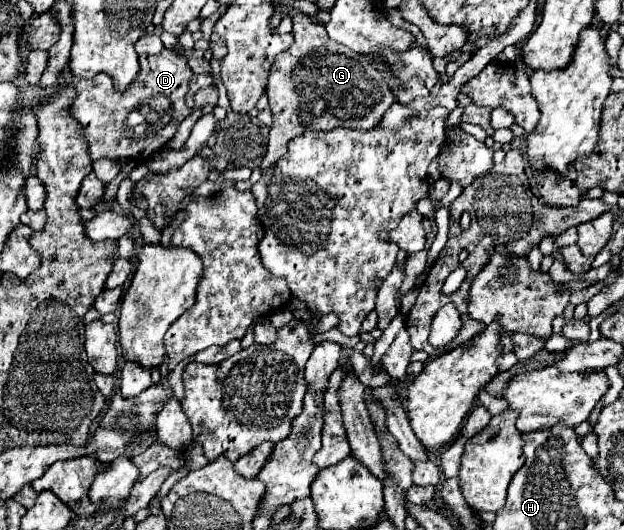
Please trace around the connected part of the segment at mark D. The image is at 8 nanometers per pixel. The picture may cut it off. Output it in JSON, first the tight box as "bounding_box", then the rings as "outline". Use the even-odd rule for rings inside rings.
{"bounding_box":[70,49,194,161],"outline":[[[164,49],[158,55],[142,55],[140,65],[142,69],[138,77],[124,93],[114,91],[112,81],[104,73],[94,79],[72,79],[78,97],[70,107],[70,115],[82,125],[84,137],[90,145],[90,157],[94,161],[102,157],[146,161],[174,137],[180,121],[194,111],[184,101],[192,69],[180,53]],[[132,115],[134,121],[130,119]]]}

